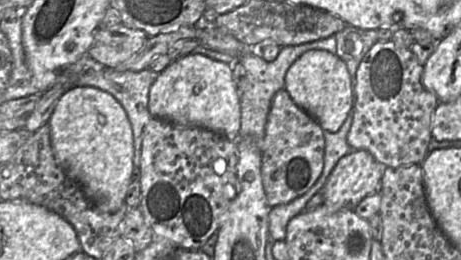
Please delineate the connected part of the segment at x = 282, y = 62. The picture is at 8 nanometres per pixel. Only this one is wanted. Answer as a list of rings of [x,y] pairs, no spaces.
[[[335,35],[316,41],[303,43],[295,46],[284,46],[277,58],[272,62],[262,59],[256,50],[245,53],[238,58],[245,70],[246,76],[243,79],[241,89],[237,89],[240,102],[241,126],[240,137],[252,139],[261,148],[261,143],[265,133],[267,116],[270,110],[271,101],[276,92],[285,86],[285,75],[291,65],[305,52],[309,50],[326,50],[336,54],[336,37]]]

